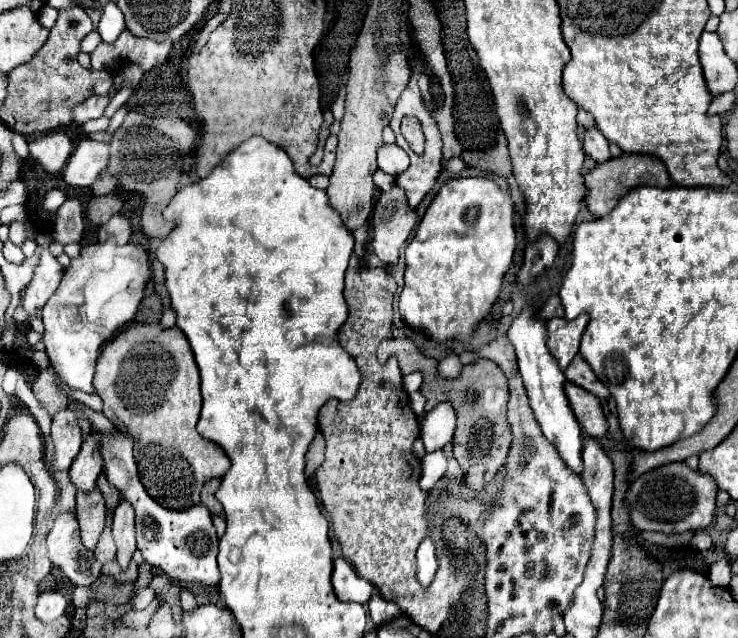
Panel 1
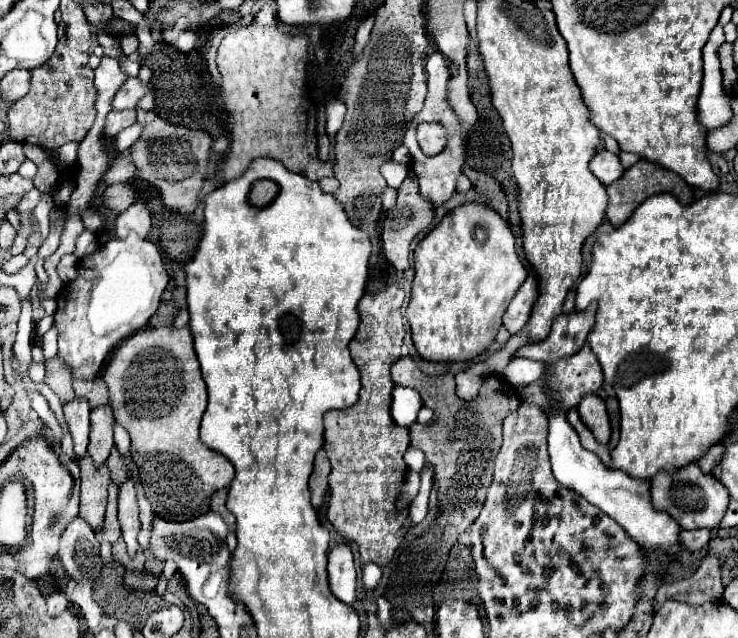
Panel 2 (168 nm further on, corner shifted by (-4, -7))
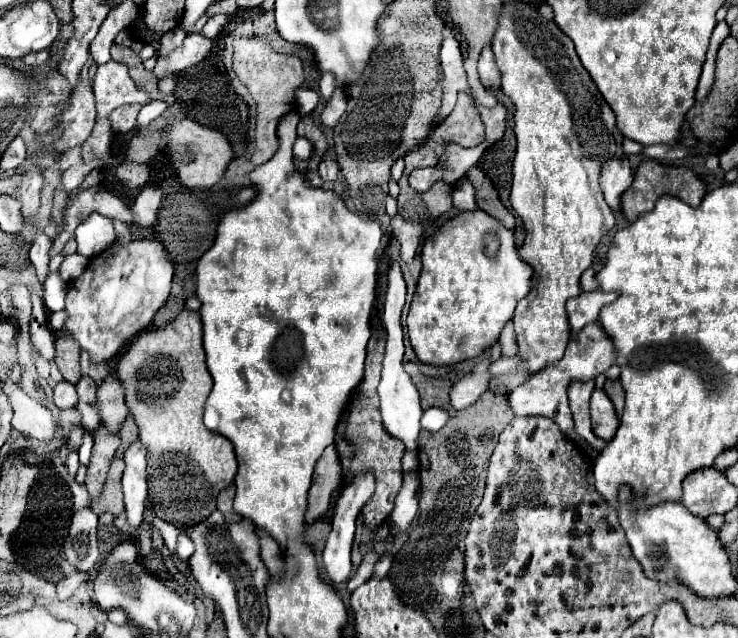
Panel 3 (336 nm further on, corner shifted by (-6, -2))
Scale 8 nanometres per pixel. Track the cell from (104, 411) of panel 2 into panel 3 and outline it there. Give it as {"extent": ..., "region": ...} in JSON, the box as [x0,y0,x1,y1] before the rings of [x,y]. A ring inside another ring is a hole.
{"extent":[98,373,128,433],"region":[[[110,373],[98,387],[98,411],[106,429],[118,433],[128,415],[128,407],[124,403],[124,387],[114,373]]]}

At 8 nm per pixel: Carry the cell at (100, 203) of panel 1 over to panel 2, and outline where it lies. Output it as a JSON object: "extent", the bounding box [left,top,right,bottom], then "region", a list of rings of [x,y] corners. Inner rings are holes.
{"extent":[104,184,134,214],"region":[[[116,184],[106,188],[104,192],[104,206],[116,214],[124,212],[132,202],[134,202],[134,190],[130,188],[130,184]]]}

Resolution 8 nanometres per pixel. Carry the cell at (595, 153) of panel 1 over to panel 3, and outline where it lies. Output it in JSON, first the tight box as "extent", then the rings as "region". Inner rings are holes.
{"extent":[602,159,632,211],"region":[[[610,159],[602,167],[602,191],[608,207],[612,211],[620,211],[620,195],[632,185],[632,169],[628,159]]]}

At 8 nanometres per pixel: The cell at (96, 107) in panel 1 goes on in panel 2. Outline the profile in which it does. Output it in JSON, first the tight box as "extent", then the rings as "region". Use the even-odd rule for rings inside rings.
{"extent":[112,78,152,110],"region":[[[130,78],[122,84],[122,88],[116,92],[114,96],[114,102],[112,102],[112,110],[128,110],[128,108],[136,108],[136,102],[146,94],[150,92],[152,86],[146,84],[142,86],[138,78]]]}

